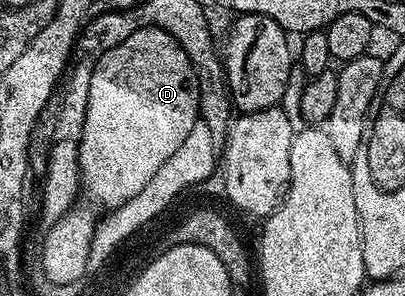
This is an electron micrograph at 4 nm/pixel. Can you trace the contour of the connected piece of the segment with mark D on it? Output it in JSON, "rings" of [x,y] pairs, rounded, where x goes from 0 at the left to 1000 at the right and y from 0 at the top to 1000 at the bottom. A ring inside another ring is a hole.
{"rings":[[[368,91],[326,111],[314,135],[296,142],[279,166],[237,189],[220,277],[215,355],[200,409],[202,449],[190,483],[190,527],[200,561],[198,669],[210,686],[193,682],[170,703],[170,716],[153,733],[114,791],[131,811],[111,855],[114,916],[138,946],[180,943],[200,909],[207,872],[180,875],[170,861],[205,861],[205,828],[220,811],[220,764],[225,720],[242,693],[259,693],[269,706],[291,699],[316,672],[333,669],[393,584],[393,571],[462,476],[472,436],[491,409],[494,321],[486,240],[464,199],[462,179],[435,145],[420,111],[398,95]]]}

